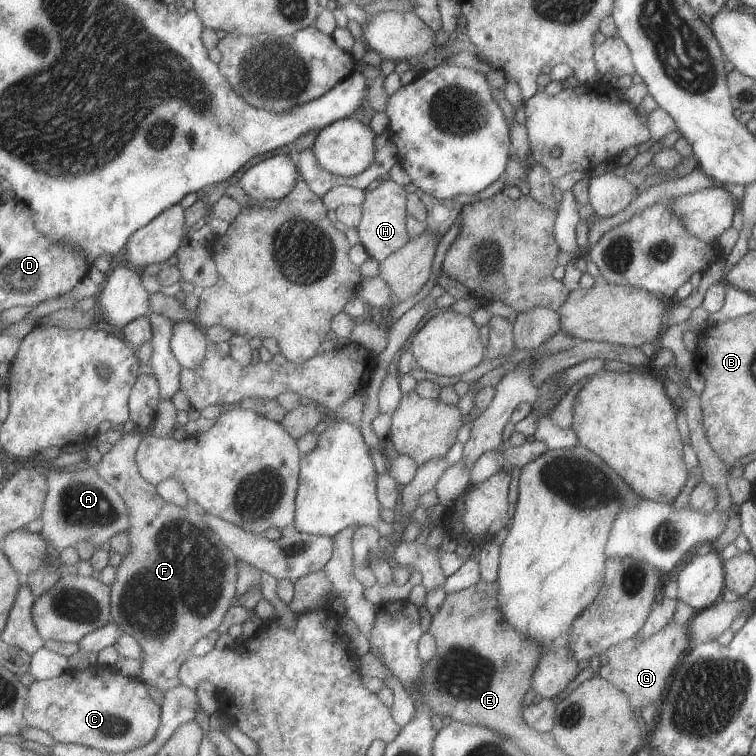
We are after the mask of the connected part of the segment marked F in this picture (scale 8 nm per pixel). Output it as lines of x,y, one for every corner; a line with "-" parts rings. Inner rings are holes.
135,427
116,442
112,450
105,454
102,464
95,468
124,495
131,510
131,522
134,523
129,530
131,553
124,557
117,568
112,585
113,621
121,626
124,633
137,638
143,646
145,661
140,679
166,693
184,685
181,670
193,656
193,647
200,639
219,630
239,597
240,558
206,522
208,512
199,502
191,500
187,507
168,502
159,493
158,487
144,478
137,454
147,436
146,430

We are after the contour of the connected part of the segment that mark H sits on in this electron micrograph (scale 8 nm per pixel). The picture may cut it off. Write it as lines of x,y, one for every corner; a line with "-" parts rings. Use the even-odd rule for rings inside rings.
394,180
383,181
377,189
369,191
362,206
365,215
358,227
360,237
371,256
381,264
413,239
408,226
411,215
408,190

